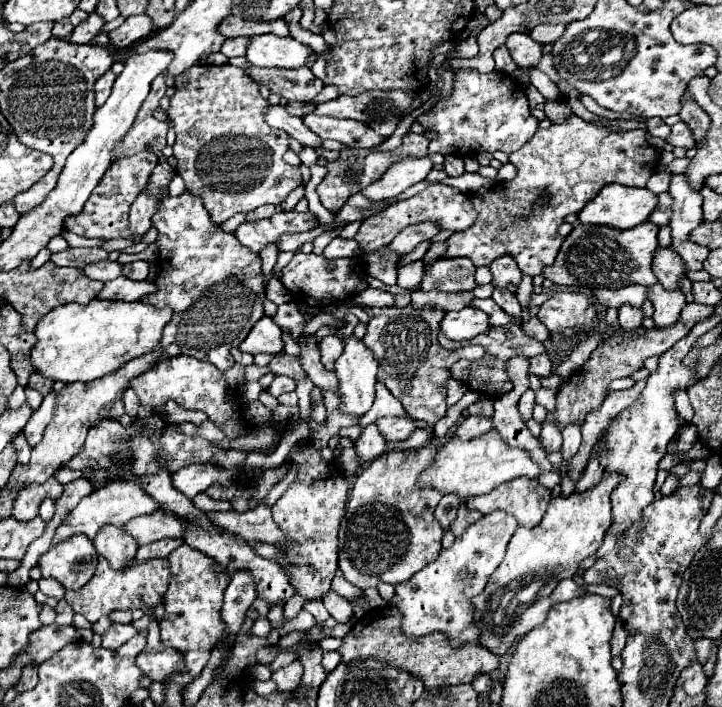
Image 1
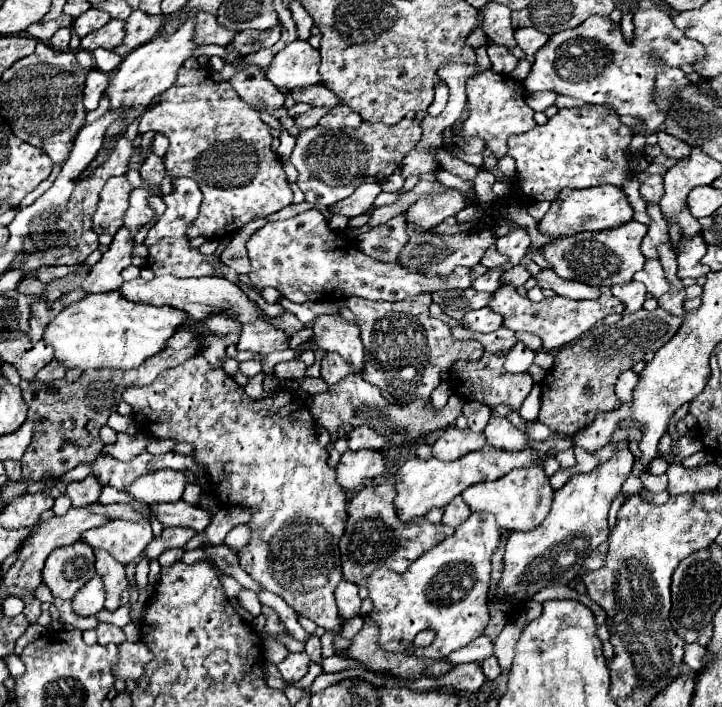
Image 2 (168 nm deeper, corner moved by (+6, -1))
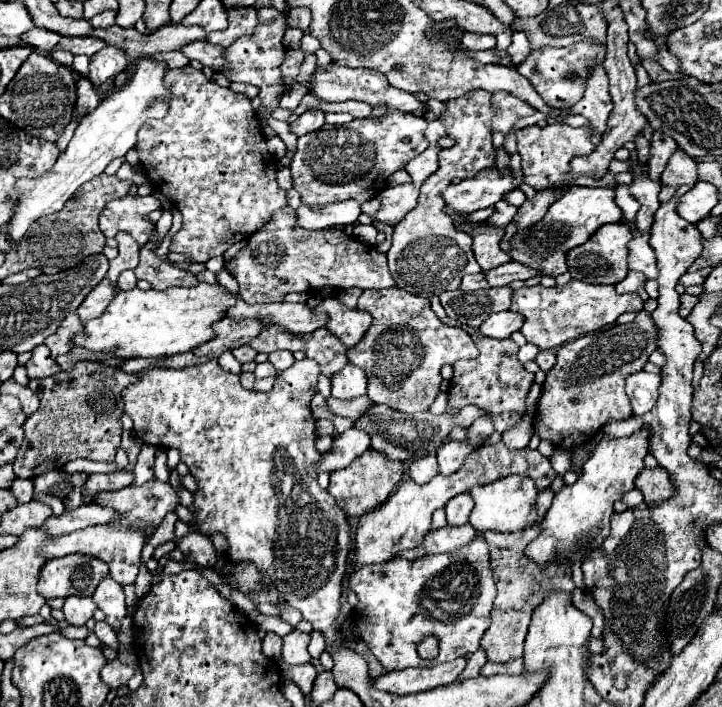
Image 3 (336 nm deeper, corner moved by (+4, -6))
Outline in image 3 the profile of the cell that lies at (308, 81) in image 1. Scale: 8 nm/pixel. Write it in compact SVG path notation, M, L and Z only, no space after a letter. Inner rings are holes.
M314 100L312 104L308 106L314 106L314 108L322 108L324 112L348 112L352 114L354 118L368 118L372 108L364 102L356 102L356 100L346 100L346 102L338 102L338 104L330 104L330 102L322 102L322 100Z

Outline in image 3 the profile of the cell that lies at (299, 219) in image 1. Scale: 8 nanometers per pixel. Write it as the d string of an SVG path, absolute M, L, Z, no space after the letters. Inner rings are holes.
M280 208L256 234L252 234L236 254L236 258L228 260L224 268L236 278L240 290L238 296L246 300L246 304L268 304L268 302L282 302L288 292L314 292L318 288L352 288L358 286L366 288L392 288L394 278L388 272L386 256L376 252L376 248L358 242L354 236L348 236L342 230L304 230L296 224L296 212L288 208Z

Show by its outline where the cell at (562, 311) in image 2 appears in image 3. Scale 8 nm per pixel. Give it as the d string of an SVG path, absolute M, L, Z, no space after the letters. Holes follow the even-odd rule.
M572 278L566 286L526 286L522 290L516 290L510 310L524 316L524 326L520 332L530 344L536 344L540 350L554 350L578 336L602 328L604 324L616 322L616 318L624 312L640 312L642 306L644 302L636 292L618 294L610 284L586 284Z

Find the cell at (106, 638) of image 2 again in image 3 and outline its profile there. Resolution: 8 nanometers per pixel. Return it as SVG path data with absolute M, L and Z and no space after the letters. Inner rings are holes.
M96 622L96 626L94 626L94 630L92 630L104 644L108 644L110 648L118 648L118 638L116 638L116 634L114 634L114 630L106 624L106 622Z

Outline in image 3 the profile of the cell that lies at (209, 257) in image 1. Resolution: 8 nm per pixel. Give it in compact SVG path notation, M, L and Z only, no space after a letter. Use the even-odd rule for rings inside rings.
M150 240L144 248L140 248L140 264L138 264L138 268L134 268L136 278L150 282L154 290L198 284L194 274L160 260L156 256L156 252L152 252L152 246L154 246L154 240Z

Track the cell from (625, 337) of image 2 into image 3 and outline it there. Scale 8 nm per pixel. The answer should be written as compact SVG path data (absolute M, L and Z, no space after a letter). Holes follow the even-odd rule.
M640 312L630 324L606 326L598 332L576 338L556 352L556 366L546 372L542 394L534 416L534 434L552 442L558 450L574 452L606 422L626 420L632 416L630 400L624 392L624 380L640 372L648 356L656 350L656 326L648 312Z

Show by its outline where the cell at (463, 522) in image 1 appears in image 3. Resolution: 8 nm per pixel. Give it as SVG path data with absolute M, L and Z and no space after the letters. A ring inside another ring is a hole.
M470 494L454 496L454 498L446 504L448 524L452 524L452 526L462 526L462 524L466 524L472 508L474 508L474 500L472 500Z

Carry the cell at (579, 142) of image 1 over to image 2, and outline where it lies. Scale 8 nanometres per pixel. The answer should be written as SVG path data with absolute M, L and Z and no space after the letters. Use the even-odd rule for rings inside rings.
M588 105L584 109L560 109L546 125L536 125L532 131L508 139L508 155L516 159L516 189L530 203L554 203L566 187L582 189L604 183L622 187L630 173L626 149L632 135L632 129L622 125L610 107Z

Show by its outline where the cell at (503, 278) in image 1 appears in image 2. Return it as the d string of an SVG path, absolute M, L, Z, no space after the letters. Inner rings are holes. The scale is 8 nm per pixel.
M512 229L506 237L496 239L496 249L500 255L506 255L510 265L520 265L520 259L530 247L530 237L524 229Z

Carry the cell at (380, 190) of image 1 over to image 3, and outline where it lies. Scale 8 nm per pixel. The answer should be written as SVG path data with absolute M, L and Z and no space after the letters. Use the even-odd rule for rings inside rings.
M346 200L338 204L326 204L322 208L310 208L300 204L296 210L296 220L306 230L324 230L338 224L354 224L360 216L360 204L356 200Z

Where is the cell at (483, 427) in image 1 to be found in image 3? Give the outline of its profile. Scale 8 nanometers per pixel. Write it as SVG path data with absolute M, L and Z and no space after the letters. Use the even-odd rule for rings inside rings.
M446 442L438 448L438 466L442 476L454 474L466 460L466 456L474 450L476 446L470 446L468 442Z

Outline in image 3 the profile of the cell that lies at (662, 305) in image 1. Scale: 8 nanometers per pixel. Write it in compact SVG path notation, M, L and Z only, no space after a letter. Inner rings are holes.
M624 220L624 224L632 232L632 240L628 244L628 268L640 270L646 278L656 280L658 278L656 256L654 256L654 250L650 248L650 244L648 244L648 232L638 232L634 222Z

